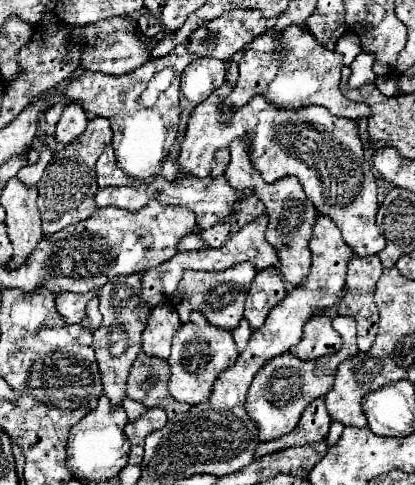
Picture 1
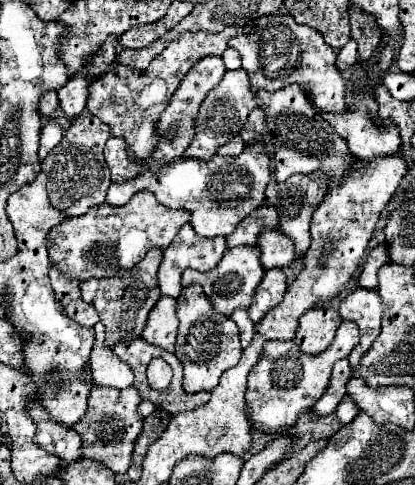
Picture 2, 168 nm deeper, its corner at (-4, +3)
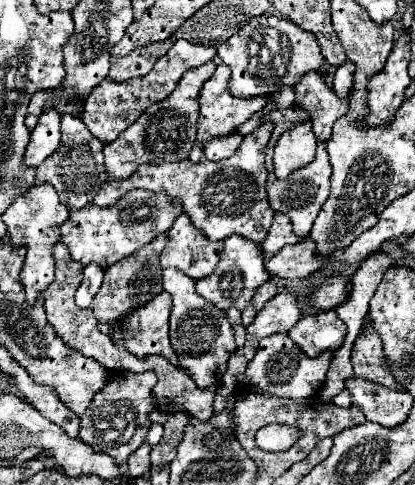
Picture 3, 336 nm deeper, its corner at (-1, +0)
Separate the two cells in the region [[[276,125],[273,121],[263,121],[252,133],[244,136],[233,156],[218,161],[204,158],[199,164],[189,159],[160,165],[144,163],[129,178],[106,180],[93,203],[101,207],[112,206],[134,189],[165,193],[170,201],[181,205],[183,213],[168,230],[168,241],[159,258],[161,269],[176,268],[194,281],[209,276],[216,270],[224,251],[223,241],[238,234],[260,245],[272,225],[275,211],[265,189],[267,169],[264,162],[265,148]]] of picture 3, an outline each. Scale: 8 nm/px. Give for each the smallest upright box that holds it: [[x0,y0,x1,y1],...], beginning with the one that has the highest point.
[[93,121,276,245],[161,213,224,281]]

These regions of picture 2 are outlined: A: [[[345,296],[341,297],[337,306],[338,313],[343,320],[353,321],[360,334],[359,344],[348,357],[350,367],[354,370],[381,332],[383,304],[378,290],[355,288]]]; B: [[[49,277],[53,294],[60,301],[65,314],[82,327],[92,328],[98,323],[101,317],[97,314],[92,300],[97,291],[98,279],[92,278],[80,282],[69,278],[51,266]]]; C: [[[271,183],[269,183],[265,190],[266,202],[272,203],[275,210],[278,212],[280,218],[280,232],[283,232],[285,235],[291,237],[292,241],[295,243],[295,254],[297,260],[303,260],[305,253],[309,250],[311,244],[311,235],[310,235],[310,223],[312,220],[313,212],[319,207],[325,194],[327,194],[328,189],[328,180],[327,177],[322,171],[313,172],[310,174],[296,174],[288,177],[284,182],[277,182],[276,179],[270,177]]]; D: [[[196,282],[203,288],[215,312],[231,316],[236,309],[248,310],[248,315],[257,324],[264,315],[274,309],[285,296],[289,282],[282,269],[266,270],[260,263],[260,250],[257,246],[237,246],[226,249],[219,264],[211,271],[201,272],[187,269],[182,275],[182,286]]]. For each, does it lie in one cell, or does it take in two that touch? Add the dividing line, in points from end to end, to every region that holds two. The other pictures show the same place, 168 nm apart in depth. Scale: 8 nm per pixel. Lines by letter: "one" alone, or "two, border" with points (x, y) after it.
A: one
B: two, border (80, 282), (80, 296), (91, 304)
C: one
D: two, border (266, 270), (254, 289), (248, 310)

